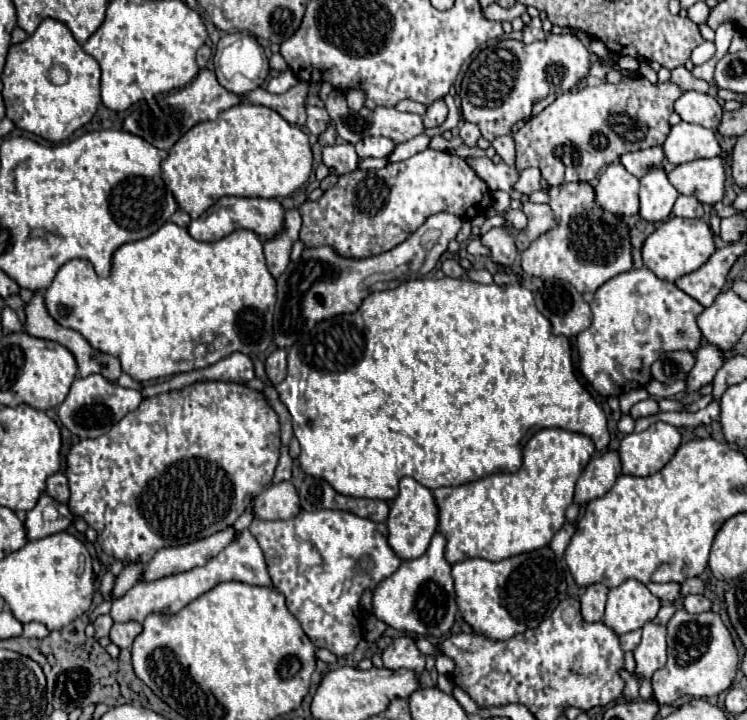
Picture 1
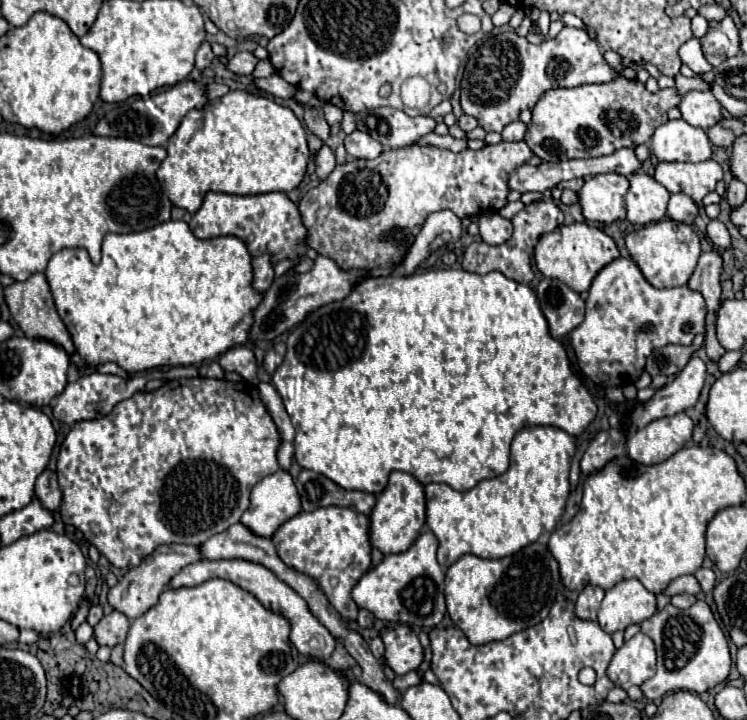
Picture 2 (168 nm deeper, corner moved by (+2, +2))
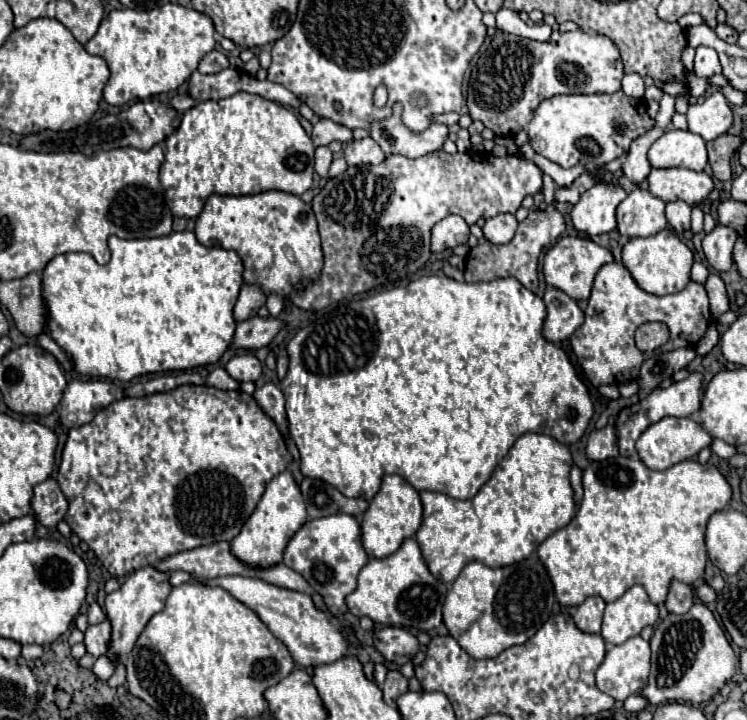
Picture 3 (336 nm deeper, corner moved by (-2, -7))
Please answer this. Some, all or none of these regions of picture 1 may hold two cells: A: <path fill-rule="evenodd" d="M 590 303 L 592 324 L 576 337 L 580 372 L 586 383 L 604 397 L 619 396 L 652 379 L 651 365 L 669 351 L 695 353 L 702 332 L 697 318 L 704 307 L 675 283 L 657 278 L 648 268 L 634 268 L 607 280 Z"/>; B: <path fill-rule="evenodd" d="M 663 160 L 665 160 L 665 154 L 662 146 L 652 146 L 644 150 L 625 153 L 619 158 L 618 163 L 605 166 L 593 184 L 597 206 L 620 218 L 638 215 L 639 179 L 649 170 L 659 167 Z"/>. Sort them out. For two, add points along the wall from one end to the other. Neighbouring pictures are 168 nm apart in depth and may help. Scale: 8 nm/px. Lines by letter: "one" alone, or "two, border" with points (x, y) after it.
A: one
B: two, border (618, 163), (628, 171), (638, 179)

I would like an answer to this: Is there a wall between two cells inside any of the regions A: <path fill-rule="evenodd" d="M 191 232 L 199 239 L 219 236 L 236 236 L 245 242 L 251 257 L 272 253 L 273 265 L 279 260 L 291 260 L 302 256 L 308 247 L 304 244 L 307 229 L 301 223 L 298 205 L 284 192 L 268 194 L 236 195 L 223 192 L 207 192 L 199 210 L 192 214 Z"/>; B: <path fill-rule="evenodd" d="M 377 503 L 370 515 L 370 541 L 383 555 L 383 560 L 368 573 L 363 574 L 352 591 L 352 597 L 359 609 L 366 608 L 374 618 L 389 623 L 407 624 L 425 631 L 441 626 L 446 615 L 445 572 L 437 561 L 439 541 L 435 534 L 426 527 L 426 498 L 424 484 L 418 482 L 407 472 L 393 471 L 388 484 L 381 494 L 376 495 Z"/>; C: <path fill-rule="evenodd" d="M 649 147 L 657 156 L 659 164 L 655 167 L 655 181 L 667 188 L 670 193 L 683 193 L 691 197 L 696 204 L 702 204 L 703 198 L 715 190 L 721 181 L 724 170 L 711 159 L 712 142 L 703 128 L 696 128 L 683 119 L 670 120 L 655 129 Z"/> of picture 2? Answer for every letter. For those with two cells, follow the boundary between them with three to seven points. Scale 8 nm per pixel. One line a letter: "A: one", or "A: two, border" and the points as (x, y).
A: one
B: two, border (426, 527), (405, 550), (384, 555)
C: two, border (710, 159), (695, 162), (659, 161)

